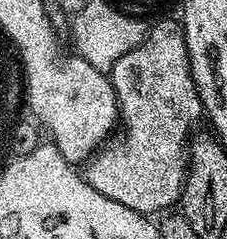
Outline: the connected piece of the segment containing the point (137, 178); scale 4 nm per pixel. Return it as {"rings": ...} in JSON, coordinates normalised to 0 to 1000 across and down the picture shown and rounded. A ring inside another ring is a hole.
{"rings":[[[784,84],[670,100],[643,163],[498,264],[480,318],[524,423],[533,548],[379,678],[383,762],[410,799],[445,799],[445,816],[551,849],[586,883],[714,895],[806,812],[833,594],[863,552],[859,519],[903,490],[802,100]]]}

